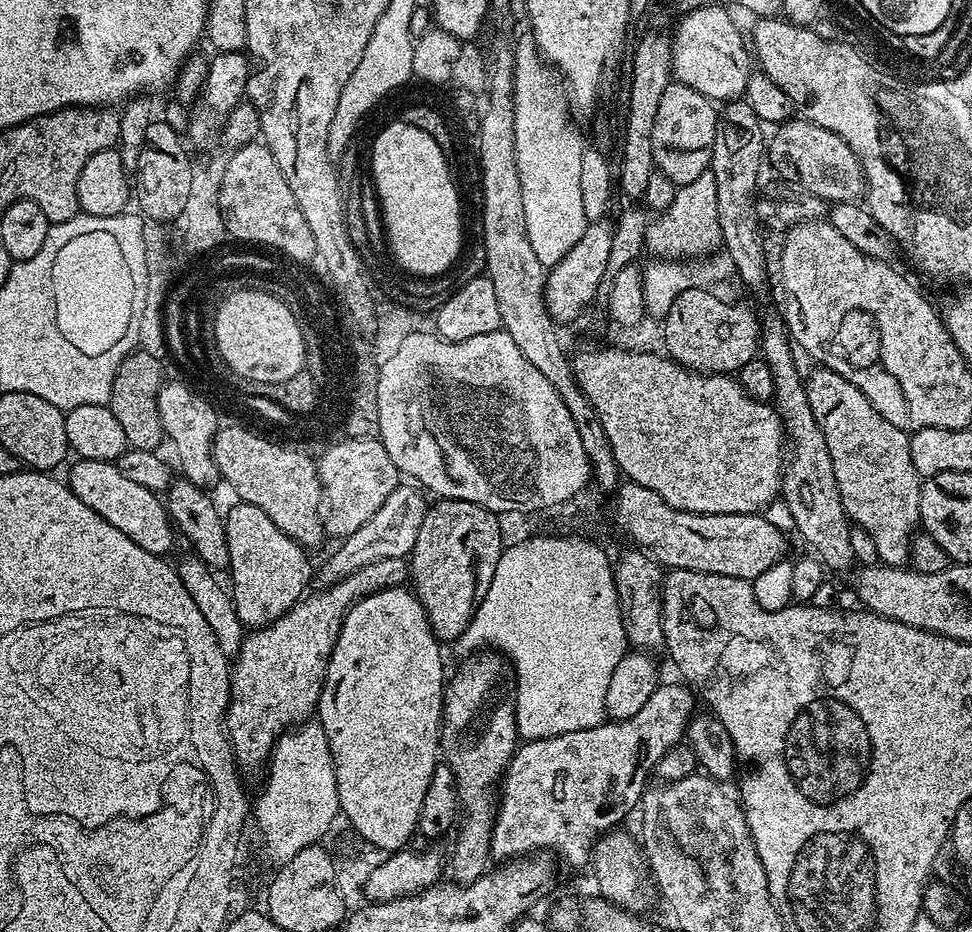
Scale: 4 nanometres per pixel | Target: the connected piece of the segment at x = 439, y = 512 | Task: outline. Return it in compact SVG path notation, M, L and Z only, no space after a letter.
M437 499L422 518L422 530L410 553L410 588L422 602L436 639L441 642L459 641L468 629L476 607L482 602L490 582L494 582L494 570L498 570L498 558L504 553L506 539L500 529L501 517L489 508L465 500Z

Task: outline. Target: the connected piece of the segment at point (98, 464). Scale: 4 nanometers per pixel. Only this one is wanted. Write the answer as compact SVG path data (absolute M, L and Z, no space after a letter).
M81 460L75 461L76 465L66 475L68 489L94 514L106 518L114 530L122 530L126 538L130 538L142 550L153 552L155 556L163 557L164 552L172 548L172 532L174 536L174 524L168 515L165 501L157 493L146 486L138 486L129 478L125 469L107 460Z

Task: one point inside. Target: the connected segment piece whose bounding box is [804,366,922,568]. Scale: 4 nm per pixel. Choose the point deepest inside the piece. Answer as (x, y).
(880, 491)

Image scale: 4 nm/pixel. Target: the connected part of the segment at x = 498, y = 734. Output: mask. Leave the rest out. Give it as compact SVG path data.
M480 650L472 656L456 673L451 673L444 689L444 719L440 726L440 751L442 753L443 763L450 766L452 773L456 775L456 795L460 798L460 807L462 815L458 820L458 832L460 828L460 837L456 840L456 845L452 848L452 876L451 879L457 884L473 884L478 877L483 876L489 871L490 863L493 859L492 854L492 826L496 823L496 810L498 807L498 781L503 777L508 763L512 761L518 747L518 733L516 731L516 698L514 695L514 669L507 659L501 653L495 650Z

